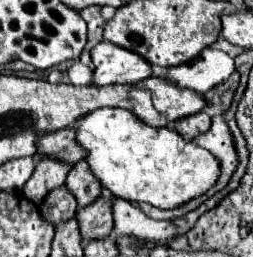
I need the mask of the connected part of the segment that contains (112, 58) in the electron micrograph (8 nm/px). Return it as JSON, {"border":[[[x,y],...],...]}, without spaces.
{"border":[[[98,42],[92,50],[94,62],[94,80],[96,86],[106,84],[138,84],[150,76],[152,66],[130,50],[122,50],[122,46],[114,46],[112,42]]]}

